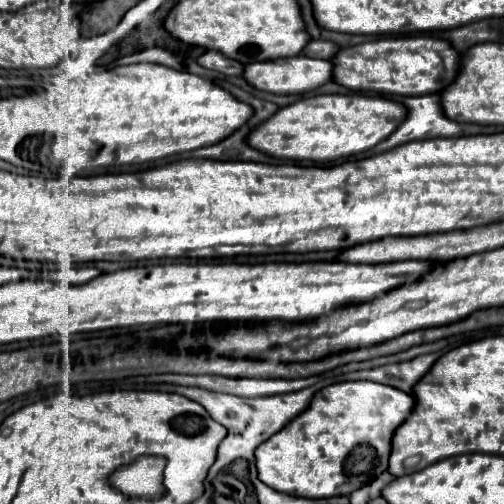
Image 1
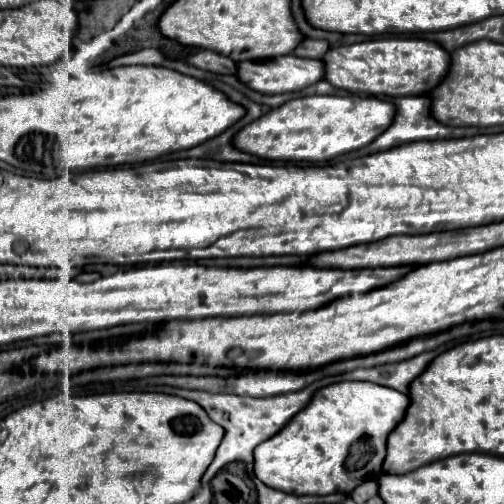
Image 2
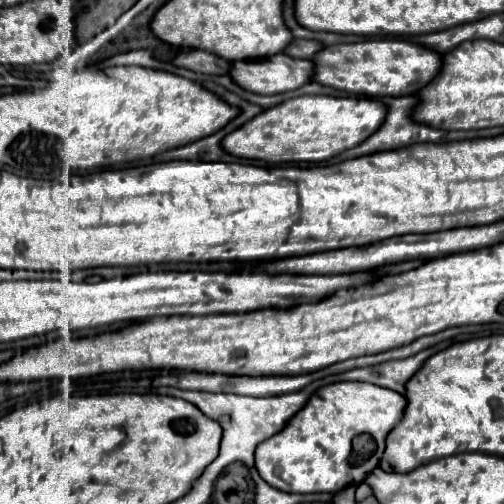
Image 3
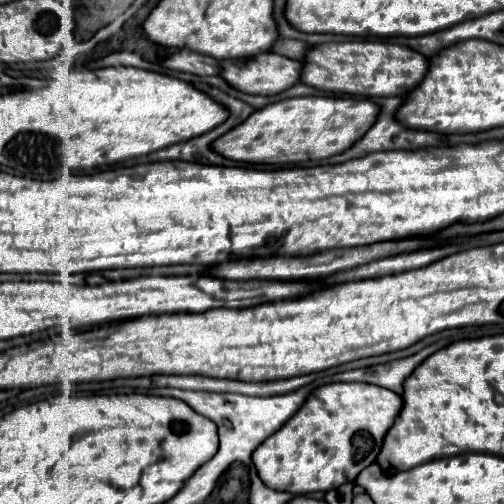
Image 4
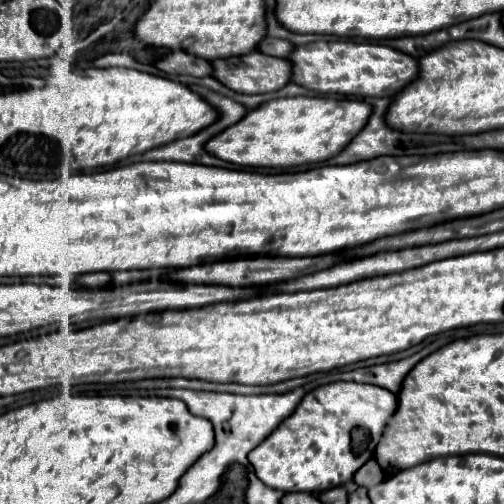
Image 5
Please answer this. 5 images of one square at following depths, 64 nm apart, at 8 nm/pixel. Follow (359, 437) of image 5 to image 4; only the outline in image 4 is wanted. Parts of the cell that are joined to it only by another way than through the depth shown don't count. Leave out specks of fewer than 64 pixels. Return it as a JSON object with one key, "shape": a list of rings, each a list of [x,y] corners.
{"shape":[[[336,382],[316,388],[302,408],[276,434],[264,440],[252,454],[262,482],[290,494],[328,492],[354,482],[358,474],[376,462],[382,442],[402,410],[402,398],[392,390]]]}

